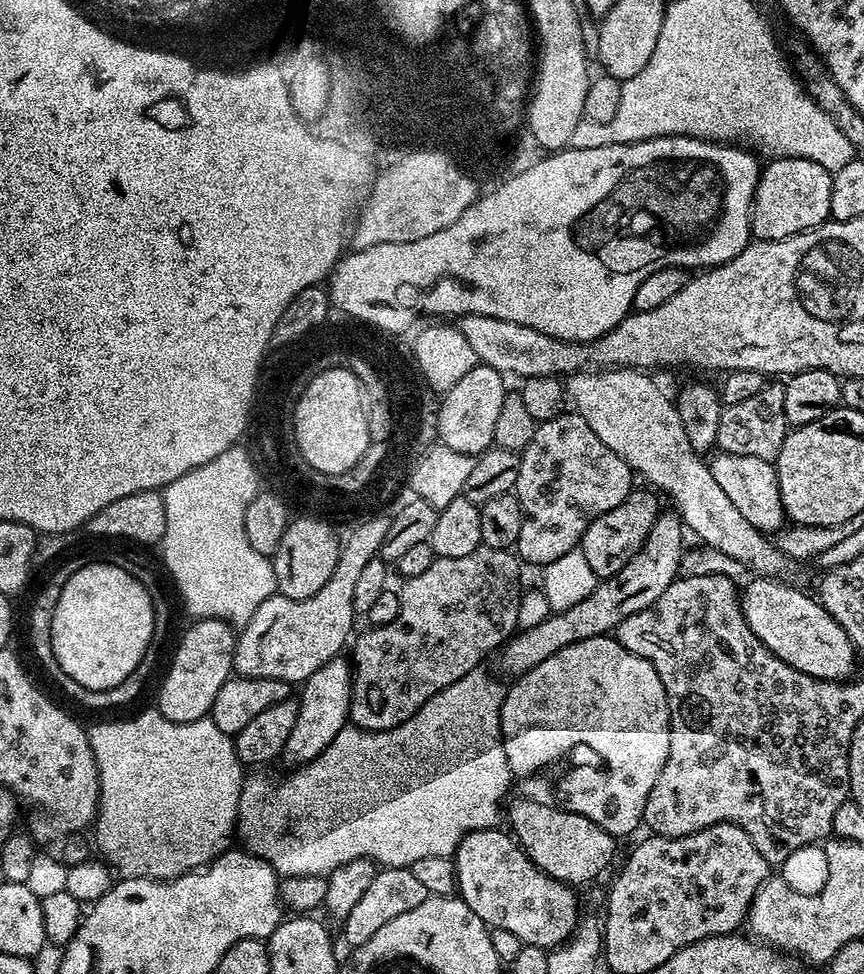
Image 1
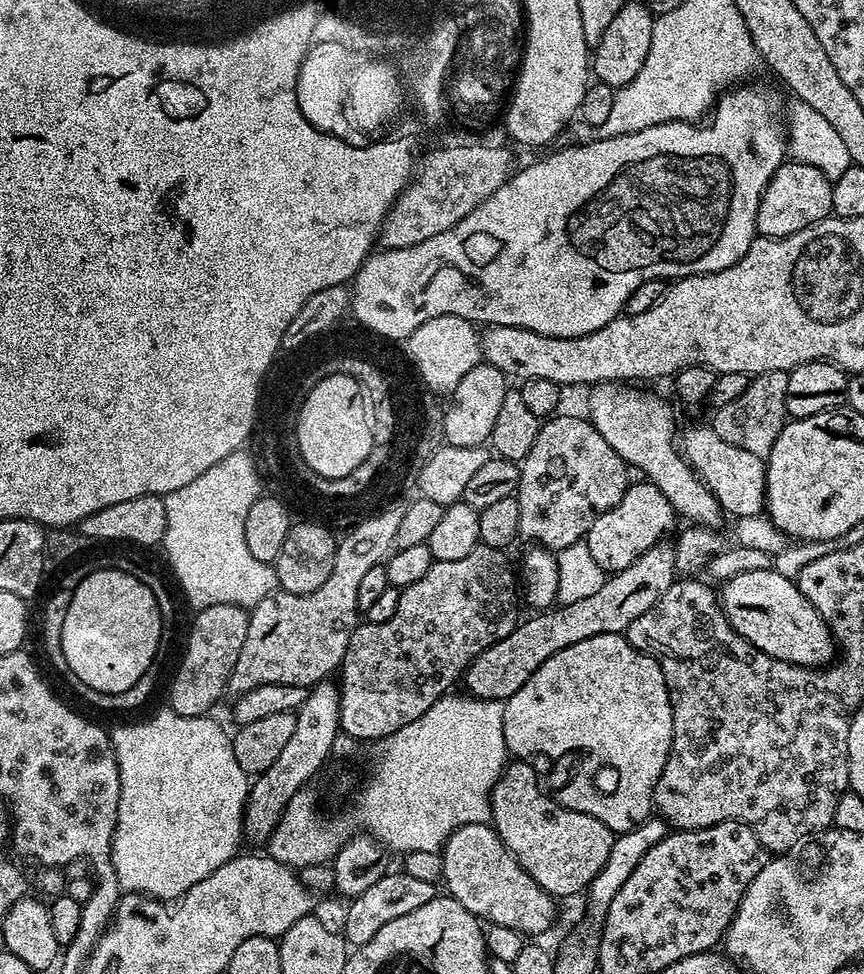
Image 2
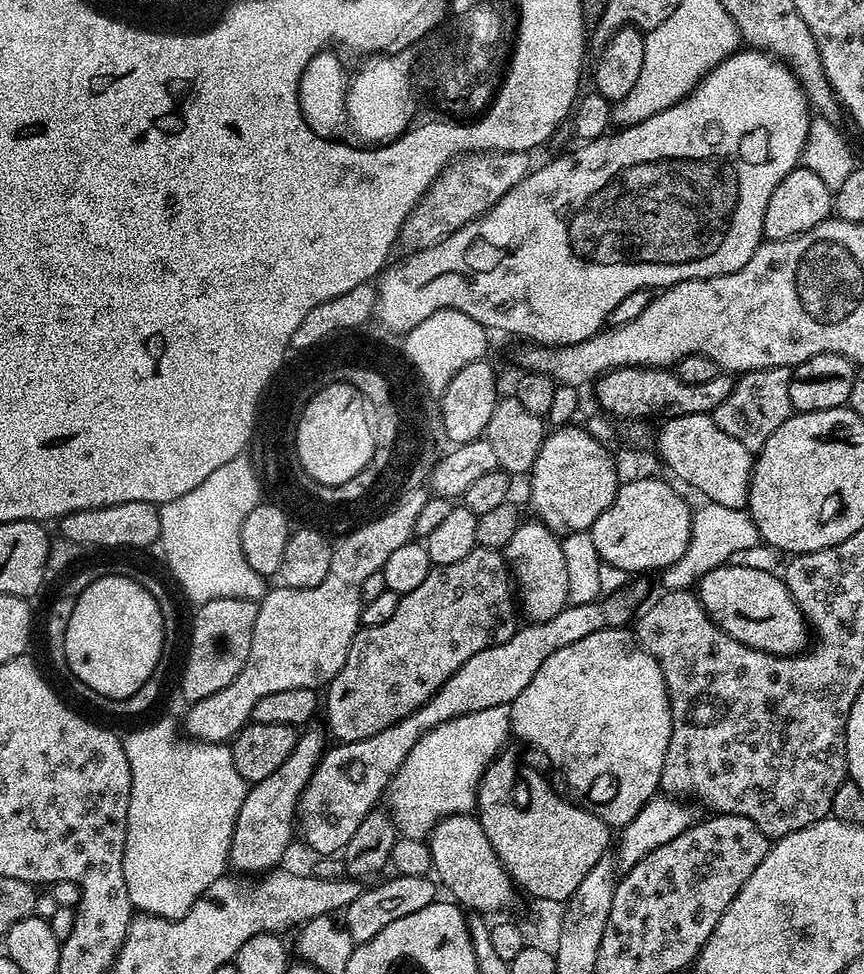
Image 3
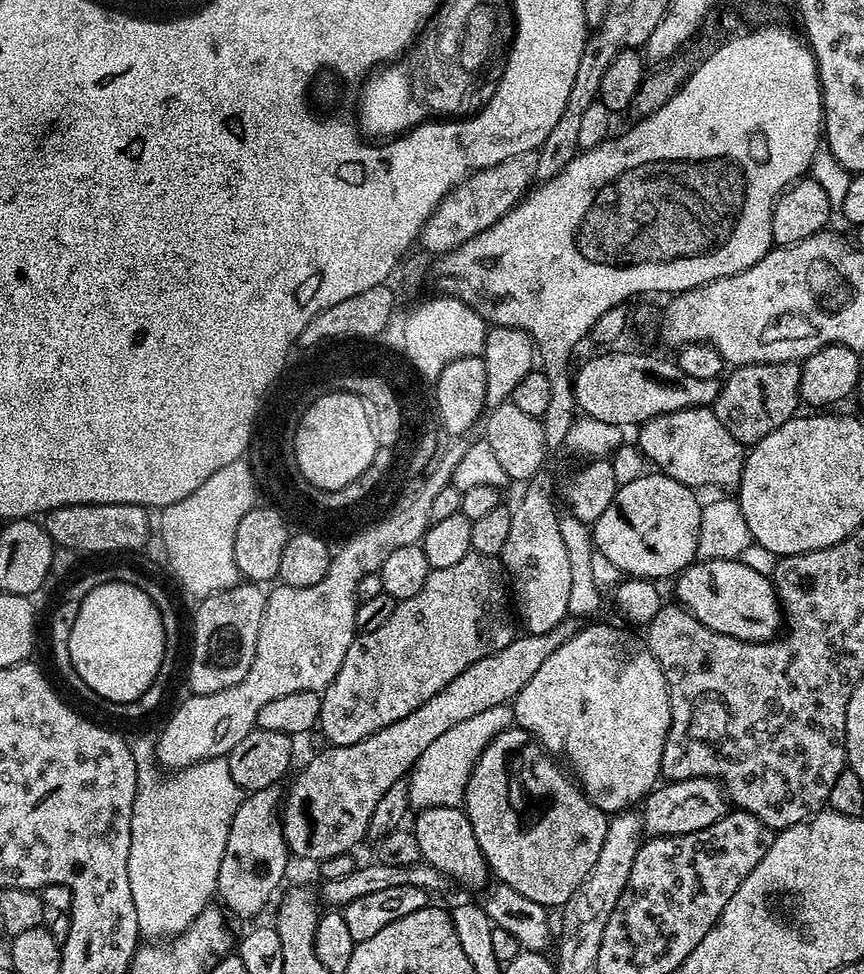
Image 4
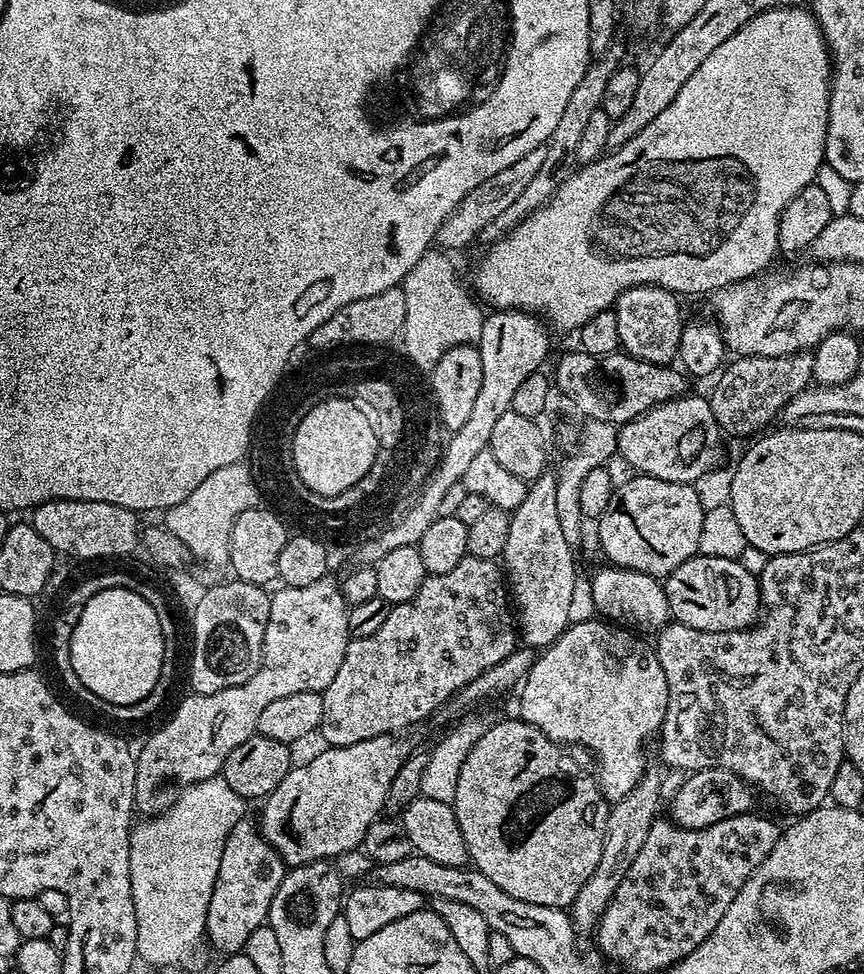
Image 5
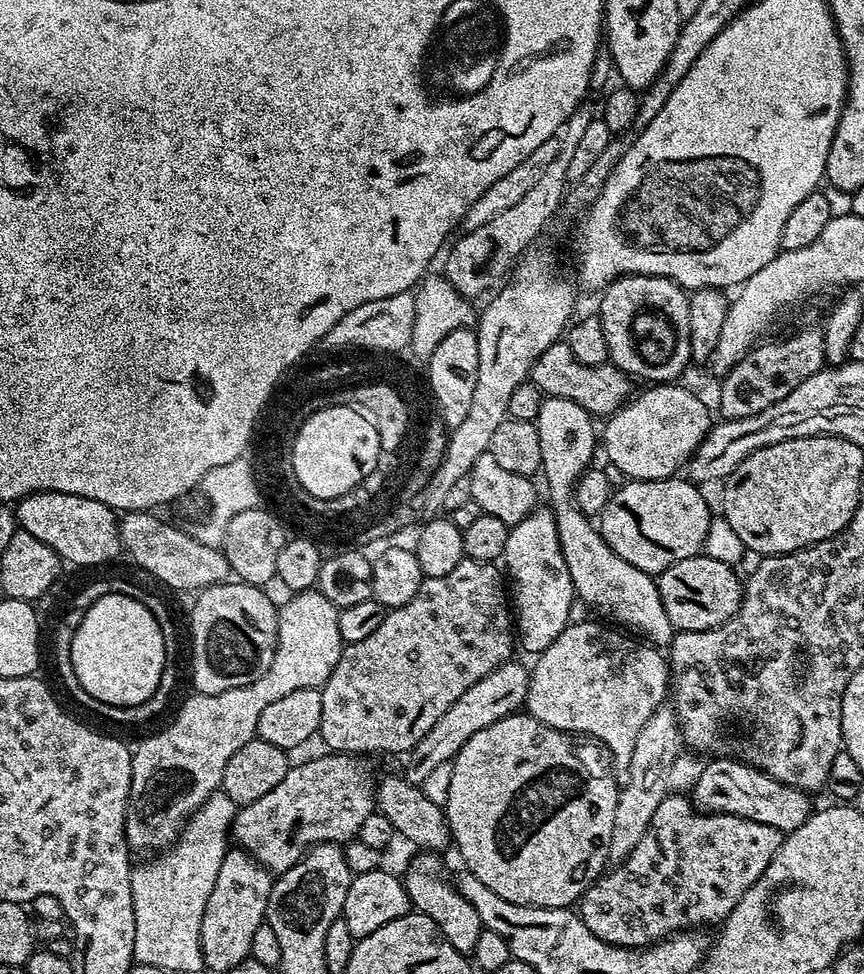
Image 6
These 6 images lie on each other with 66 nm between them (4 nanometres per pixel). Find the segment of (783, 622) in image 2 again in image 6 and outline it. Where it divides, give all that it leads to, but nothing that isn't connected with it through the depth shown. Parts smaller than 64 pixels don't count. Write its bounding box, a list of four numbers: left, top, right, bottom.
[656,554,744,632]

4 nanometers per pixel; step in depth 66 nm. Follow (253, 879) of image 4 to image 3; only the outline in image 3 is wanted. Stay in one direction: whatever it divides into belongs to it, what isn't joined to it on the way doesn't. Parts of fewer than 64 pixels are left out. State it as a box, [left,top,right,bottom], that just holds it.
[228,727,326,874]

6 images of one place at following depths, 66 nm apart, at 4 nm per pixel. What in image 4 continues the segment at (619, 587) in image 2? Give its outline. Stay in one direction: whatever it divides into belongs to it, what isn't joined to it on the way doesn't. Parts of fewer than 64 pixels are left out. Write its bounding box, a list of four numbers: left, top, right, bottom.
[279,618,577,862]

